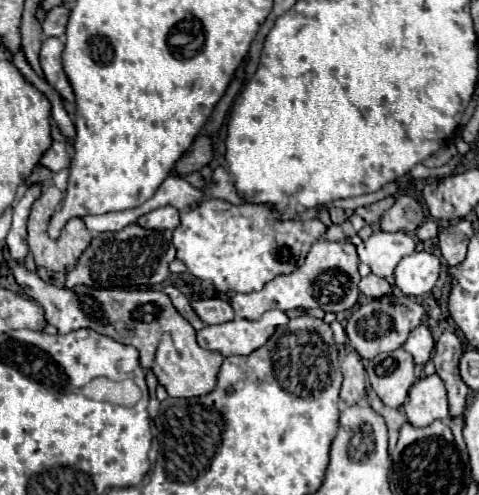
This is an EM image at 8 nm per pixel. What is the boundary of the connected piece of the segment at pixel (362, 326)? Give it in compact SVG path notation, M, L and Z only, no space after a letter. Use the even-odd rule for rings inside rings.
M386 295L382 299L374 299L366 305L360 305L348 319L346 335L350 339L350 345L358 351L362 359L374 359L382 351L394 351L406 343L408 333L422 323L424 309L422 305L412 297L396 297Z

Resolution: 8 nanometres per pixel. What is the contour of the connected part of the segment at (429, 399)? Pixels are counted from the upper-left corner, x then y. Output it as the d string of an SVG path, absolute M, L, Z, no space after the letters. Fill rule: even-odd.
M430 375L414 383L404 409L412 427L426 427L436 419L446 419L448 401L442 379L438 375Z

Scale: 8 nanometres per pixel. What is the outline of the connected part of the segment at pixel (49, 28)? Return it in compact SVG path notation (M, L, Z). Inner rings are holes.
M58 5L58 7L50 9L46 13L44 23L42 23L42 33L46 37L62 37L64 31L66 31L68 13L70 13L70 7L64 7L64 5Z

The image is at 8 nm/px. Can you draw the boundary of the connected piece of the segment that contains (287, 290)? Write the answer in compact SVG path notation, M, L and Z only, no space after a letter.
M316 241L304 261L302 267L298 267L294 273L290 275L280 275L276 279L272 279L270 283L264 285L262 291L256 293L236 293L232 297L232 309L238 317L242 319L260 319L260 315L268 309L280 309L280 311L290 311L296 307L304 307L304 309L322 309L322 311L332 311L332 313L340 313L340 311L348 311L356 305L358 301L358 283L360 283L360 273L358 273L358 253L356 247L352 243L332 243L332 241Z

